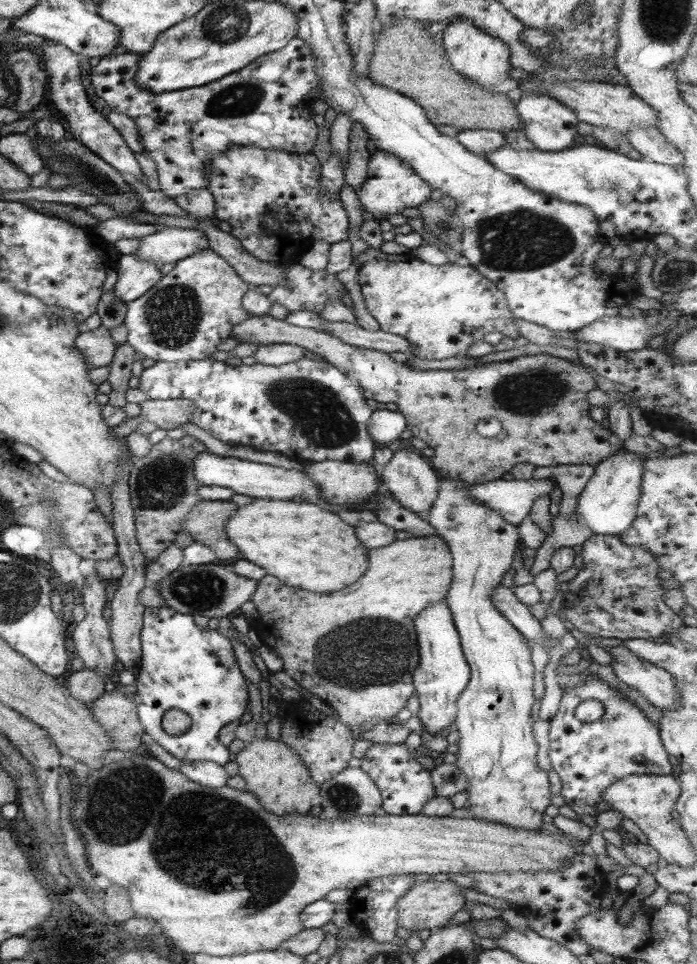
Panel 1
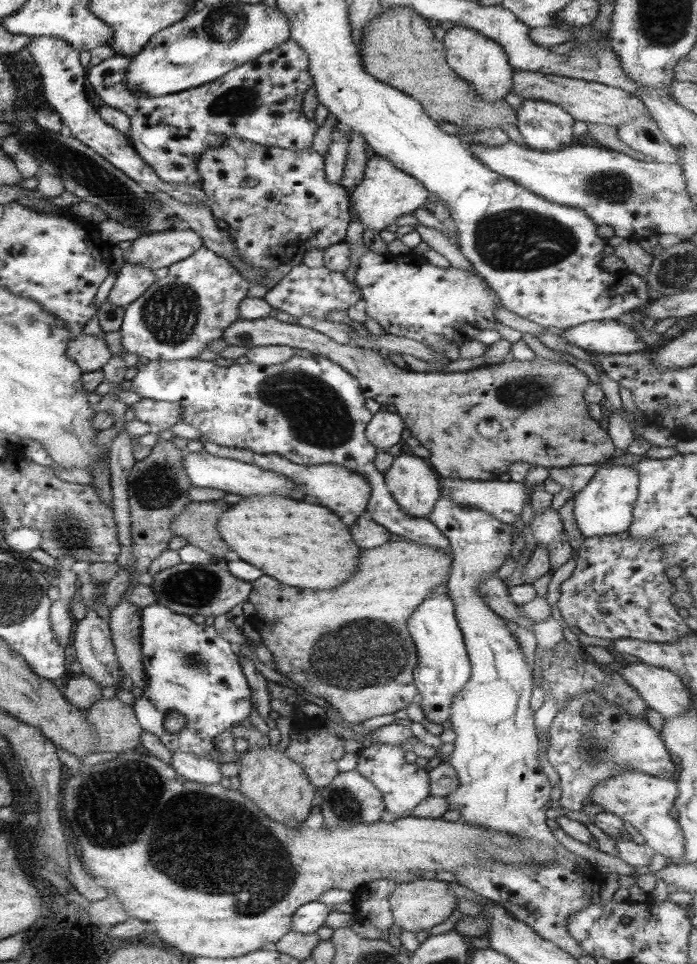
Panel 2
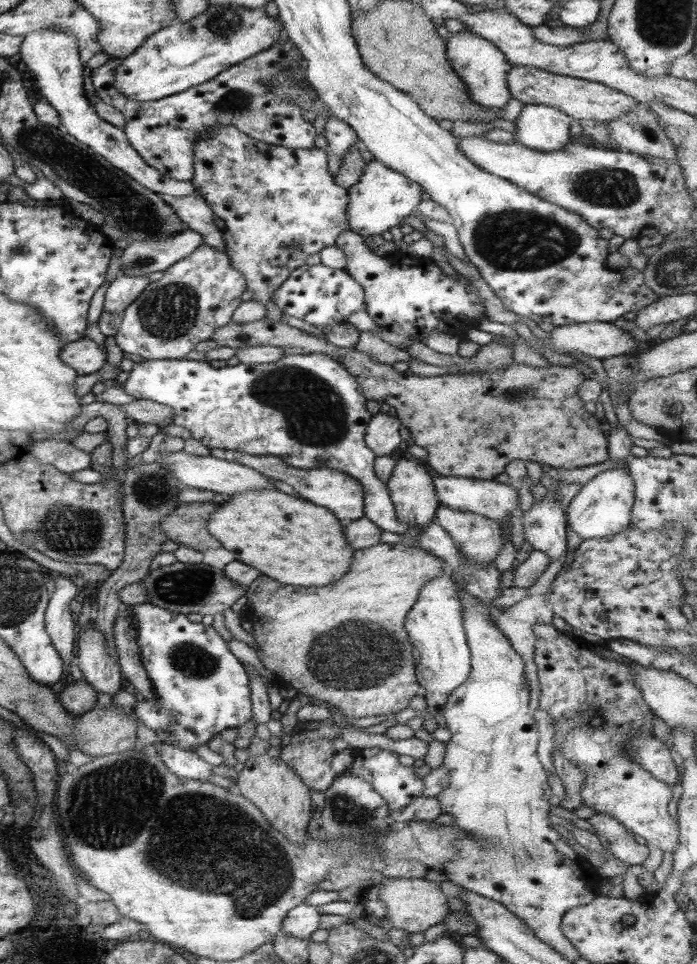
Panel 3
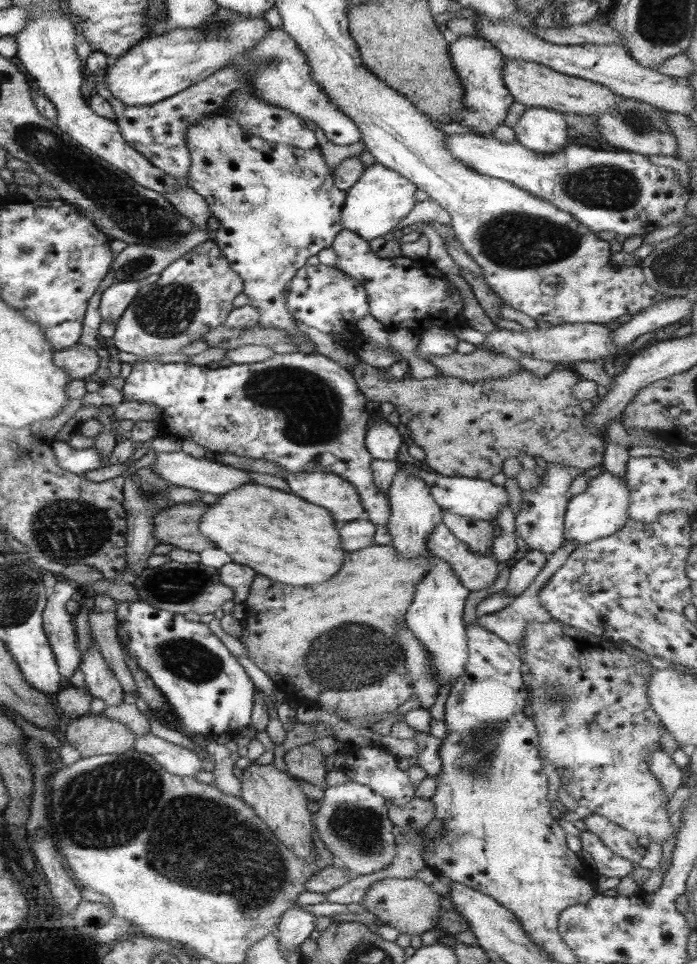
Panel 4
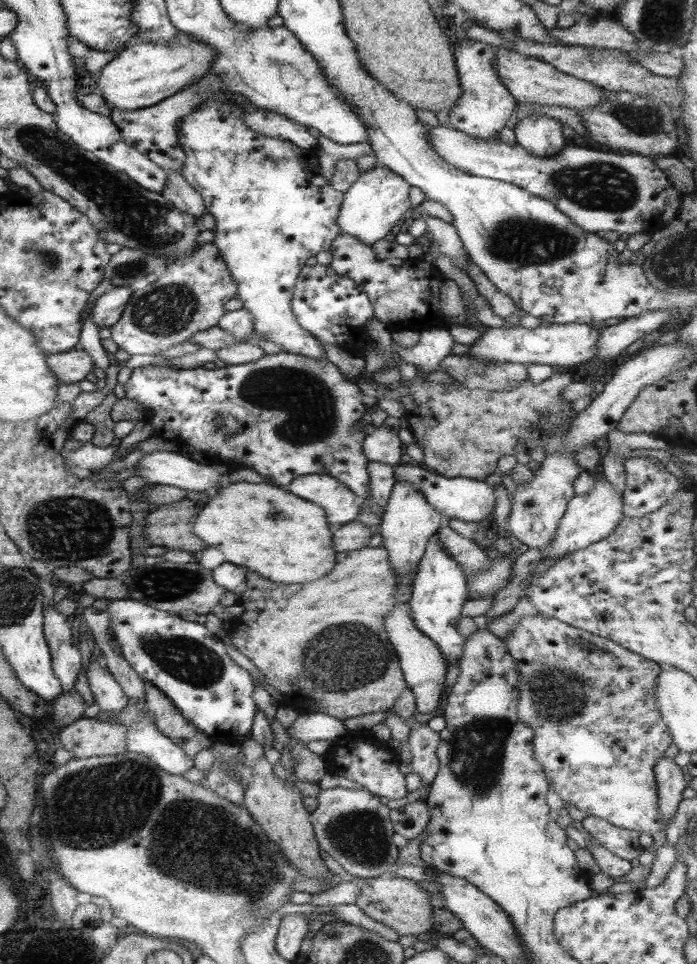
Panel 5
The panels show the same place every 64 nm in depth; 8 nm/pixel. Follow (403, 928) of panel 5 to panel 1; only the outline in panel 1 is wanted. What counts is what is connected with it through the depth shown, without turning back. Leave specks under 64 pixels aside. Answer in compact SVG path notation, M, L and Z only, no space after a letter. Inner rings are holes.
M434 879L424 882L420 881L410 887L406 894L400 896L400 899L396 899L400 926L413 932L446 926L452 916L458 910L462 910L464 905L467 905L467 901L462 896L462 887L451 880L445 882Z

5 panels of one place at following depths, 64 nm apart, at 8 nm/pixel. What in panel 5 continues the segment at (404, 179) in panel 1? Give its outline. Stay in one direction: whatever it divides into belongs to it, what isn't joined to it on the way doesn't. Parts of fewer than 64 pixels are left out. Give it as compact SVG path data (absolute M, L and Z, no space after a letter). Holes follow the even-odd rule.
M376 166L361 173L356 182L344 193L344 198L338 213L338 226L341 234L350 234L364 244L373 245L391 232L392 227L402 219L409 208L411 184L400 175L386 167Z

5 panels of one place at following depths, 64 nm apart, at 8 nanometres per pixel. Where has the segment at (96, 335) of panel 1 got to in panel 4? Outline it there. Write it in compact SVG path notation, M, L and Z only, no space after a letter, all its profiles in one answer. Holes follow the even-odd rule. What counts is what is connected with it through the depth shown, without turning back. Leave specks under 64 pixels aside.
M76 343L64 350L54 350L52 362L68 372L68 378L71 380L80 380L82 378L95 378L95 372L100 367L100 357L96 350L85 345Z

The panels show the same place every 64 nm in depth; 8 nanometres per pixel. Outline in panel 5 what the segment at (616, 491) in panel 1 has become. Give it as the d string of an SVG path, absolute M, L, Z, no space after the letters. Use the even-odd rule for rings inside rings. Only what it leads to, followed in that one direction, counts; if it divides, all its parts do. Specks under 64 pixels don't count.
M603 477L596 480L594 489L590 492L575 495L569 501L567 510L559 521L552 543L545 550L539 550L542 560L567 556L612 534L623 518L623 497L621 494L616 493L610 480Z

